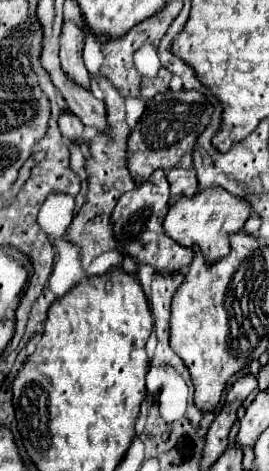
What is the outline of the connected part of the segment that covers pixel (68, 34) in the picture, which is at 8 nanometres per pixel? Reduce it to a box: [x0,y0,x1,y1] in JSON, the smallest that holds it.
[60,20,90,88]

